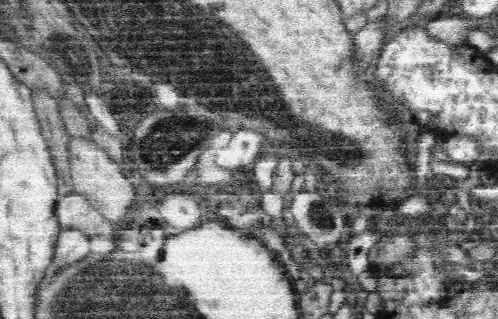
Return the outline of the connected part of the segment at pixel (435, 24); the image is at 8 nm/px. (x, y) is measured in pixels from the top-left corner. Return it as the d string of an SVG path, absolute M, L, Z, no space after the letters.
M442 13L426 23L428 37L438 38L438 40L448 44L463 44L470 30L479 29L480 25L476 19L470 19L464 15L449 17Z

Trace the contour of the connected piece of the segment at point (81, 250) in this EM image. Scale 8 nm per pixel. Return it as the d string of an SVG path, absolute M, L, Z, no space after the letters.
M74 228L70 230L60 230L60 234L55 246L54 264L56 268L52 268L51 271L55 272L56 269L66 268L68 265L74 265L75 262L82 260L85 256L90 254L90 240L86 233L80 232Z

